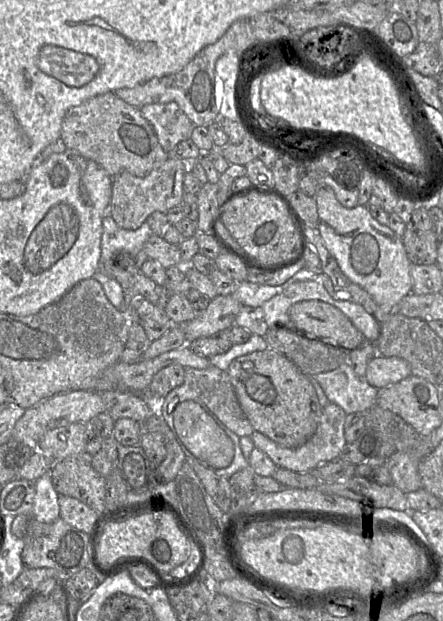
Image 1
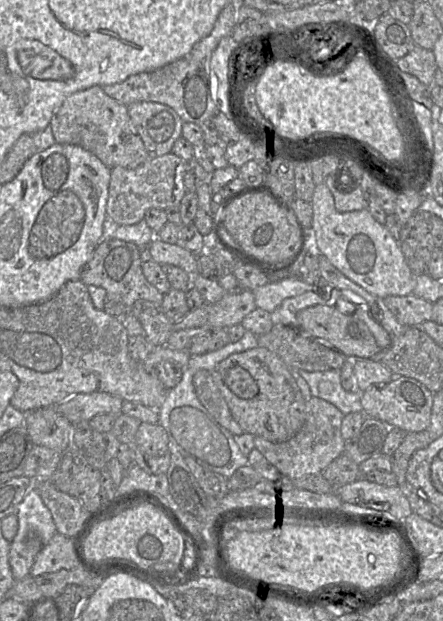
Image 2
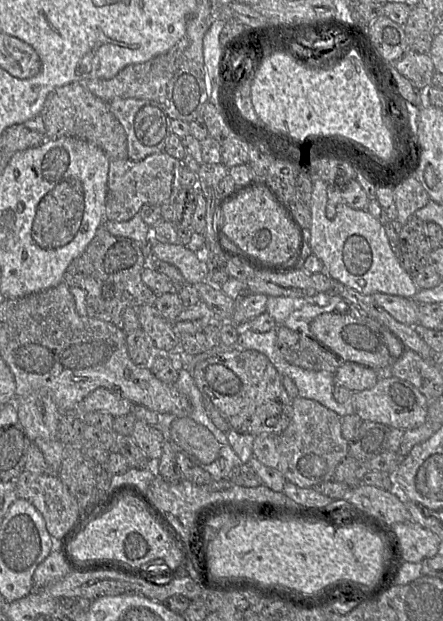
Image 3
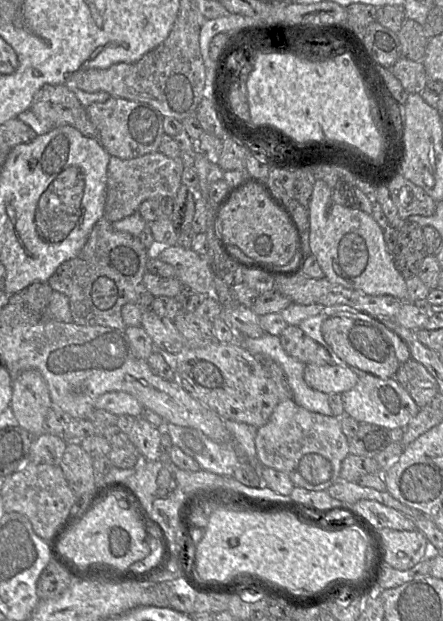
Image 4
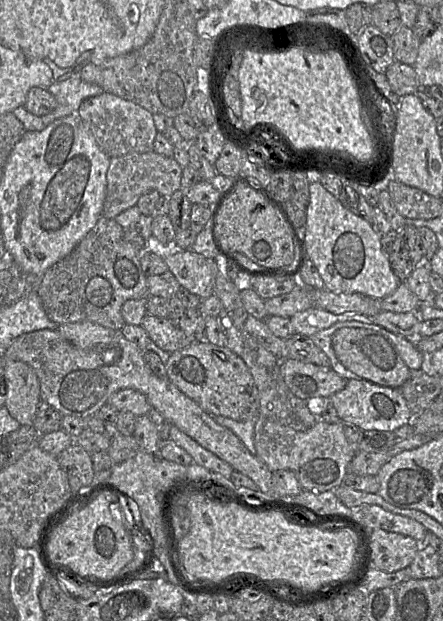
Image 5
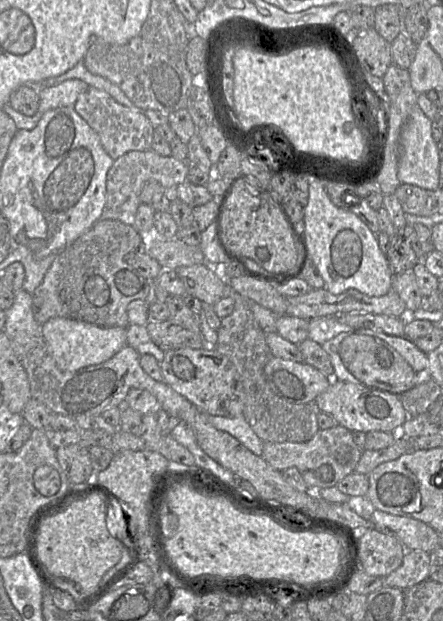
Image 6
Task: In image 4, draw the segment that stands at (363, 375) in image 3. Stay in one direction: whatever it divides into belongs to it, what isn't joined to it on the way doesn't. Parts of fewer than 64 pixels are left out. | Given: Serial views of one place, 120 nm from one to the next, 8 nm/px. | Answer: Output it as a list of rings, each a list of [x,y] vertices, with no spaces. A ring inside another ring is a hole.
[[[306,364],[304,380],[309,387],[325,394],[342,394],[357,384],[359,376],[349,367]]]

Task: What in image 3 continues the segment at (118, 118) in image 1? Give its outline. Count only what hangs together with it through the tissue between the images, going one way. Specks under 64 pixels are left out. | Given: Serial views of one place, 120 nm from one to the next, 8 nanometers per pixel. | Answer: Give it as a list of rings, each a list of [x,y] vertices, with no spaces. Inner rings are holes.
[[[73,82],[50,92],[40,115],[47,140],[75,137],[95,144],[110,160],[128,159],[125,131],[109,109],[109,103],[92,94],[85,83]]]

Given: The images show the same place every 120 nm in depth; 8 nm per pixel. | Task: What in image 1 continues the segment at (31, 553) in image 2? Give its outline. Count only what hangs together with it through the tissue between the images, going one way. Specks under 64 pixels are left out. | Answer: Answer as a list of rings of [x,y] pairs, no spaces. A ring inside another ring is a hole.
[[[49,472],[35,480],[32,517],[45,523],[50,523],[60,518],[58,493],[52,484]]]

